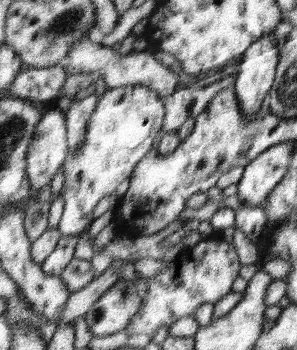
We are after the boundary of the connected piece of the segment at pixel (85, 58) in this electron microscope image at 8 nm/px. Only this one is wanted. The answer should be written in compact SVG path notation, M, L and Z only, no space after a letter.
M88 35L81 36L76 44L70 50L70 54L60 63L67 70L67 73L74 74L77 72L94 72L103 76L107 89L125 86L128 84L145 85L154 90L163 99L173 94L177 88L177 74L163 66L154 59L151 52L130 52L121 55L117 50L99 43L93 43Z

